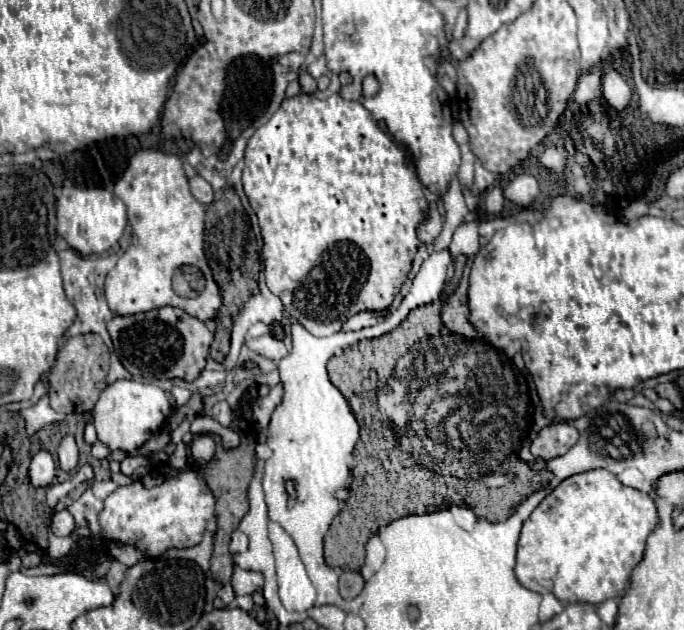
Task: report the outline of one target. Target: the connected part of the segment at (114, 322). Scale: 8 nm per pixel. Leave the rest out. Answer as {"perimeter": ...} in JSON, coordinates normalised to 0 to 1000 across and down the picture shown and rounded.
{"perimeter":[[[240,486],[196,502],[167,502],[158,511],[158,530],[167,543],[167,556],[178,581],[193,597],[216,603],[287,603],[301,581],[304,552],[313,540],[313,530],[301,521],[298,511],[251,486]]]}

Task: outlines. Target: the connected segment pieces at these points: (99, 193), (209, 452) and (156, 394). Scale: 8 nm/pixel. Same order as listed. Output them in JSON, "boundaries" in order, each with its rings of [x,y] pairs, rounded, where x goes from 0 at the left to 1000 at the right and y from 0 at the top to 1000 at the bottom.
{"boundaries":[[[[94,298],[91,311],[82,321],[82,340],[85,371],[102,387],[102,394],[114,397],[123,406],[149,403],[161,397],[175,381],[187,352],[181,321],[152,298]]],[[[304,689],[284,692],[281,698],[281,727],[289,737],[301,737],[313,724],[313,698]]],[[[170,603],[167,610],[158,610],[146,625],[135,651],[135,673],[140,676],[143,698],[152,708],[161,714],[190,717],[222,695],[240,676],[249,654],[249,638],[237,616],[196,603]]]]}

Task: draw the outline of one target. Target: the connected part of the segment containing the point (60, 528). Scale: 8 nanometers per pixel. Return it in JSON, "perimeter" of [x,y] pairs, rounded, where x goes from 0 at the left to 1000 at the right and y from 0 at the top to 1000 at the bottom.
{"perimeter":[[[88,810],[76,819],[76,832],[73,832],[73,841],[82,848],[82,851],[102,851],[108,844],[108,822],[99,810]]]}

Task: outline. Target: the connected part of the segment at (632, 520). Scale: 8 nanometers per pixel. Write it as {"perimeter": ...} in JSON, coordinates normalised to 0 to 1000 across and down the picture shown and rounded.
{"perimeter":[[[883,743],[827,759],[784,803],[784,810],[763,835],[754,889],[757,924],[789,943],[807,940],[819,956],[877,959],[889,949],[912,943],[921,924],[921,908],[942,879],[944,854],[962,832],[955,781],[944,784],[912,771],[895,749]]]}

